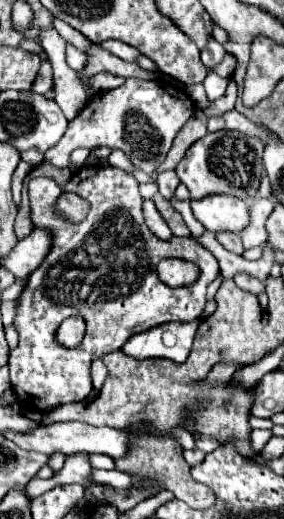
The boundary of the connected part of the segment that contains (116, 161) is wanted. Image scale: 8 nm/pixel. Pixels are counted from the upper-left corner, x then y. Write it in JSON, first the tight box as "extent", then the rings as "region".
{"extent":[107,149,133,173],"region":[[[113,149],[113,155],[109,155],[107,161],[109,161],[113,167],[119,167],[119,169],[123,169],[123,171],[127,171],[127,173],[131,173],[131,169],[133,169],[131,161],[127,159],[127,155],[125,155],[121,149]]]}

